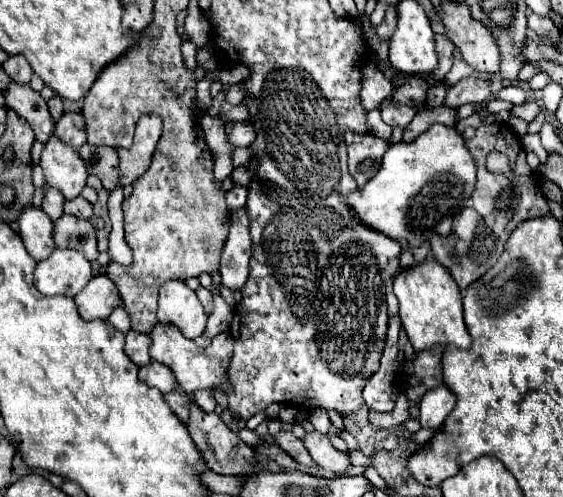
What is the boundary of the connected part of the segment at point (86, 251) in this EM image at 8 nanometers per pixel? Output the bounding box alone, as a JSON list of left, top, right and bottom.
[53,215,99,261]

